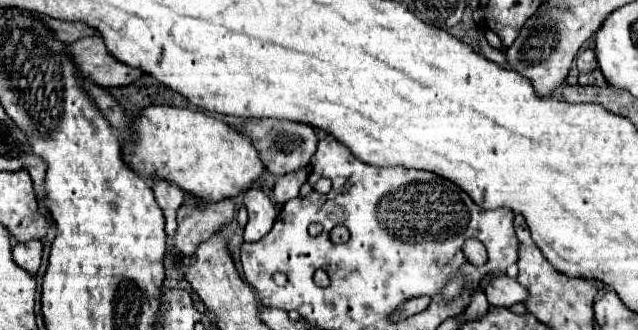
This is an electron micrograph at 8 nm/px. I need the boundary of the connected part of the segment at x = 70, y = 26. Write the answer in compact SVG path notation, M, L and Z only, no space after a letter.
M42 16L42 22L46 22L46 26L50 26L50 30L54 30L54 38L58 38L60 42L66 42L66 44L96 34L96 30L92 30L90 26L80 24L80 22L62 22L62 20L54 20L48 16Z

